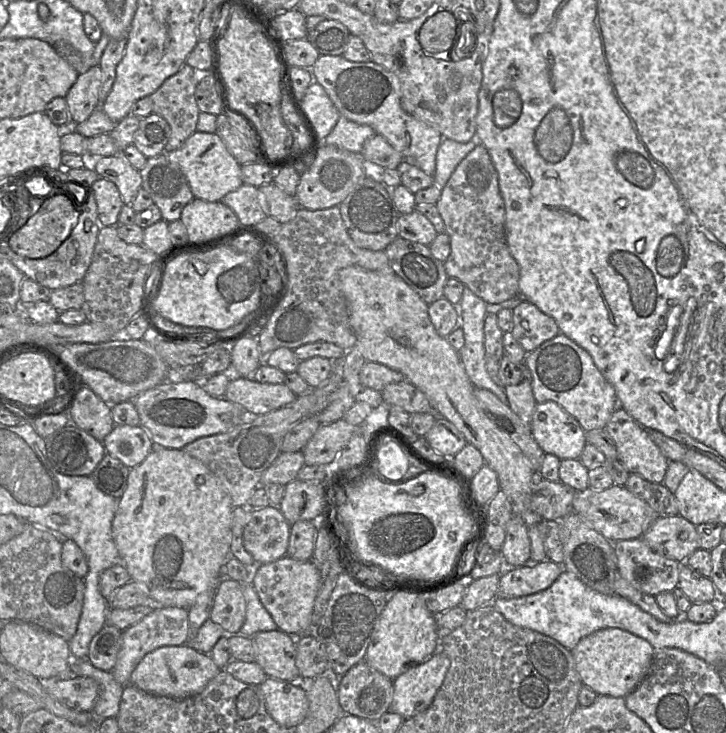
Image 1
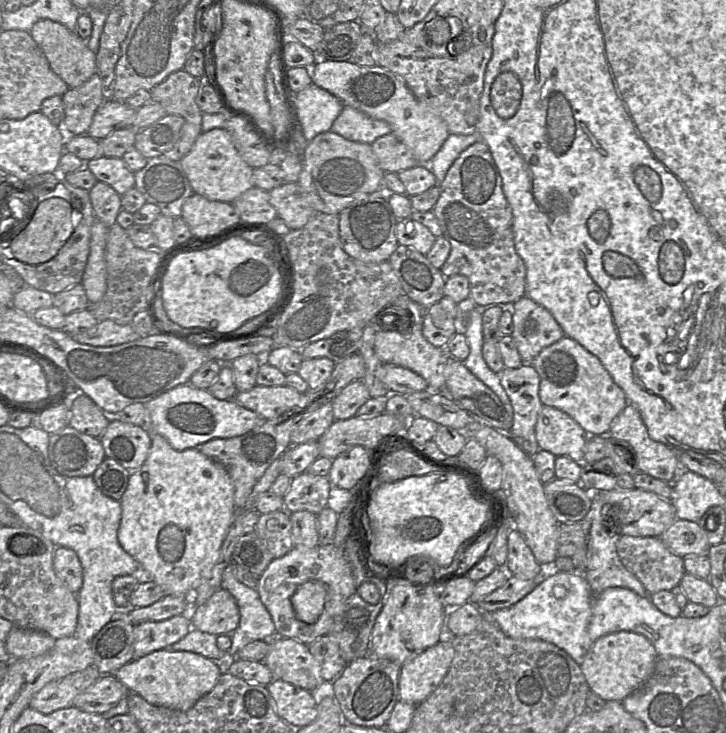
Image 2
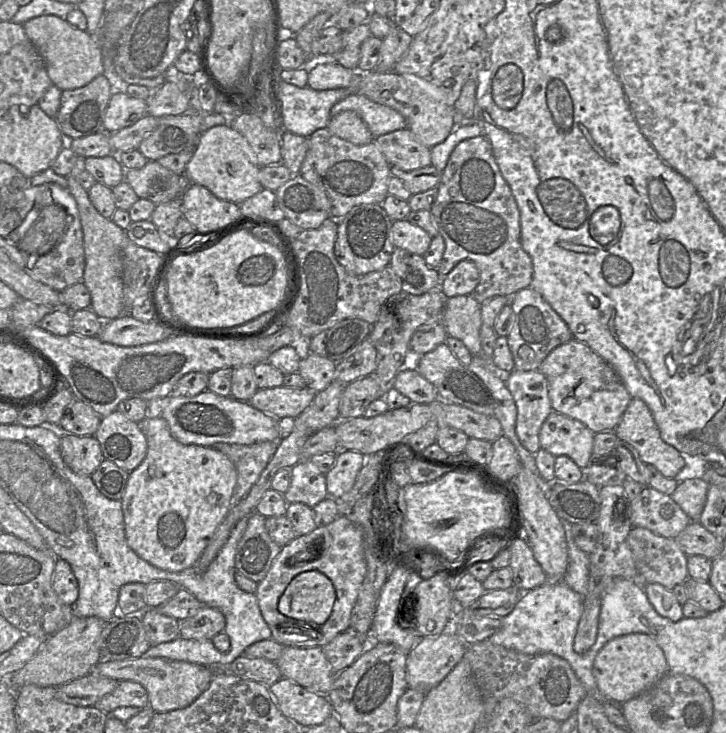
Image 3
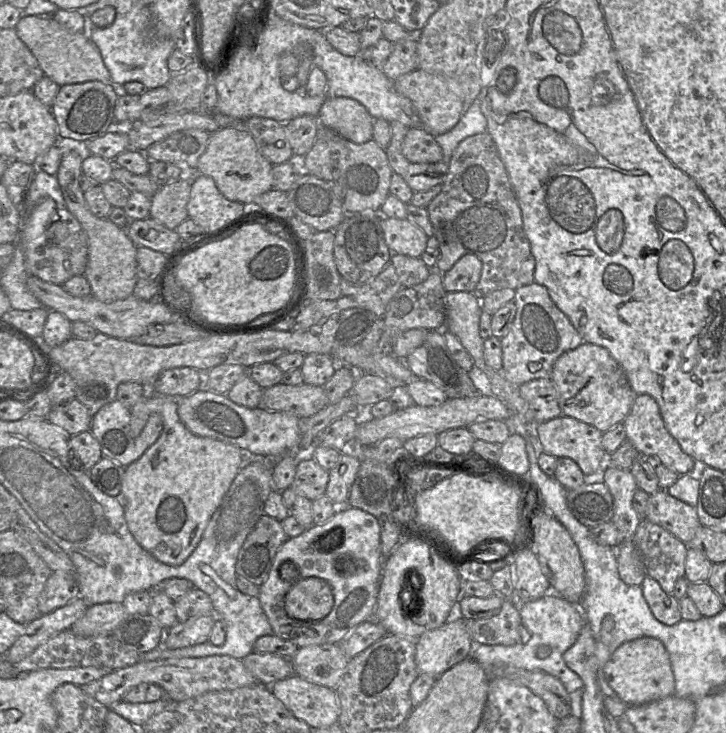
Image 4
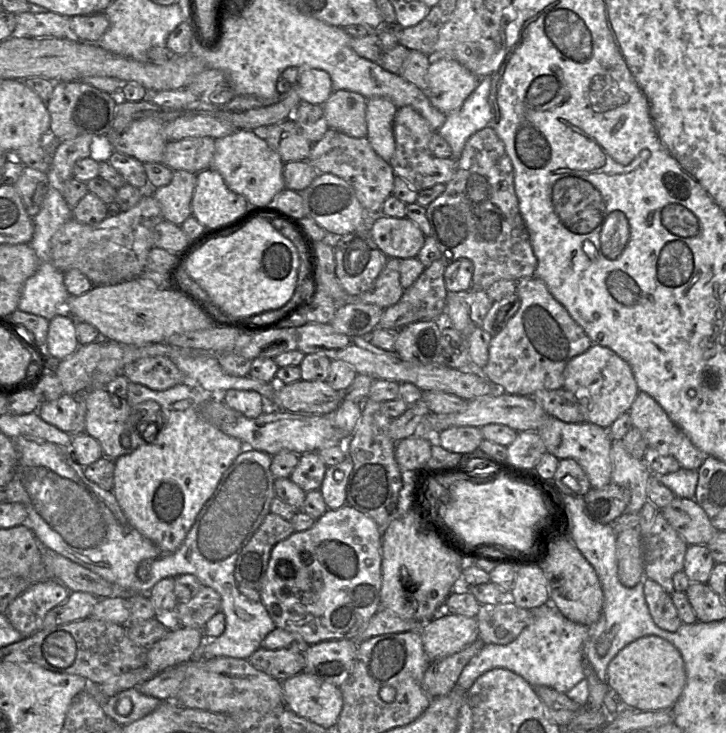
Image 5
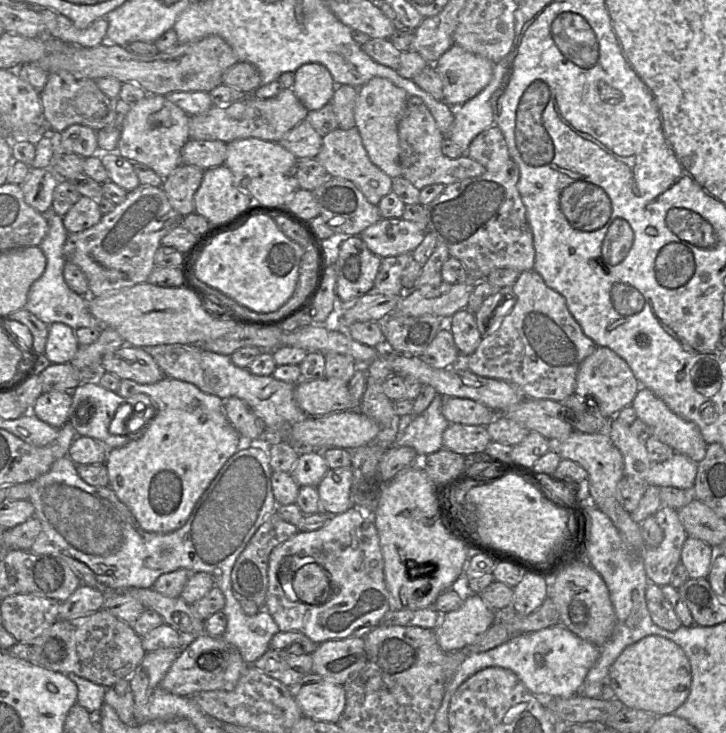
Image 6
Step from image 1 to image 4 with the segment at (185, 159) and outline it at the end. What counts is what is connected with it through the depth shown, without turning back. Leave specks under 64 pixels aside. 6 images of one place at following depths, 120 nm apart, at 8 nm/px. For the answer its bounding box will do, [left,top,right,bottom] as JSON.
[187,122,273,206]

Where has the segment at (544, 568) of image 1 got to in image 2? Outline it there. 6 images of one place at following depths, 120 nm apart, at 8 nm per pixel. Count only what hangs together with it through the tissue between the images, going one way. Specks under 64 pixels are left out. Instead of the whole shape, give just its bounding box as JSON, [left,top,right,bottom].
[475,573,546,613]

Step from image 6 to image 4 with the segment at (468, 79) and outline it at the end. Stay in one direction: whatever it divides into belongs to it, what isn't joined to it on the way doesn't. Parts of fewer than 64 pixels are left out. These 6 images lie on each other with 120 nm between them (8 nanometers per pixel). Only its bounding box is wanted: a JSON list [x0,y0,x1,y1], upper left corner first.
[393,69,466,136]

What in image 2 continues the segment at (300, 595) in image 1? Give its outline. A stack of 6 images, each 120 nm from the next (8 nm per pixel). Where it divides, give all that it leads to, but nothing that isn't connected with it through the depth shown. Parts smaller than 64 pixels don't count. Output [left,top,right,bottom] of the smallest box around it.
[257,544,356,645]

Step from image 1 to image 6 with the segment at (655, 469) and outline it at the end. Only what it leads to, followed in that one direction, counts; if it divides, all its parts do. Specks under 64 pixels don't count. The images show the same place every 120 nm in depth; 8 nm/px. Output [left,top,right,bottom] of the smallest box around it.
[632,387,708,463]

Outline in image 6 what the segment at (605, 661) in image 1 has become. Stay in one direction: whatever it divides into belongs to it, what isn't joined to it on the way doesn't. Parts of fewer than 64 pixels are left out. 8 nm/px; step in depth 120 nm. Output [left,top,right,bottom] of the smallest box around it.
[608,635,692,716]

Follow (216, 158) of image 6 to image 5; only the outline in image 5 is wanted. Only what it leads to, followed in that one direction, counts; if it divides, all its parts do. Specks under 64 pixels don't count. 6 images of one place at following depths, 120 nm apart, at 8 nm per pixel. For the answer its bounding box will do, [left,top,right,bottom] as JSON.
[162,136,215,174]

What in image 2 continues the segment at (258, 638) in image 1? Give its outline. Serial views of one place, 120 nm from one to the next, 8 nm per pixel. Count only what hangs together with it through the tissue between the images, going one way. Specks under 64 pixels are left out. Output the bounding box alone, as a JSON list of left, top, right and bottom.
[263,637,324,691]

